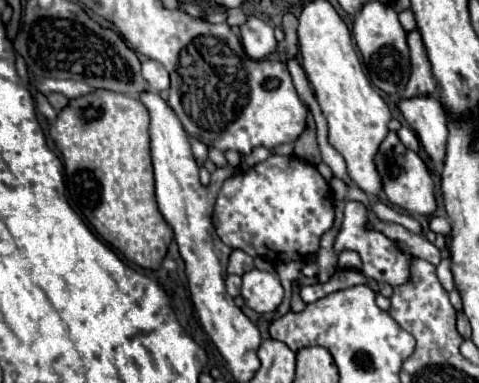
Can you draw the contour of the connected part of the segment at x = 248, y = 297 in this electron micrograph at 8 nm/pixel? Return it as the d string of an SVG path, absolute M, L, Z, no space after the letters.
M251 269L243 275L241 295L257 313L275 313L283 301L283 287L275 273Z

